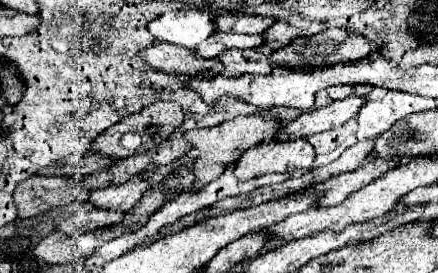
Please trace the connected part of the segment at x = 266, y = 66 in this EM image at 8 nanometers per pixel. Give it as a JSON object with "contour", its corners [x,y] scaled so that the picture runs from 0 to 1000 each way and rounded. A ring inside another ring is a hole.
{"contour":[[[571,176],[571,183],[521,183],[498,205],[521,271],[612,271],[626,234],[612,227],[612,183]]]}

